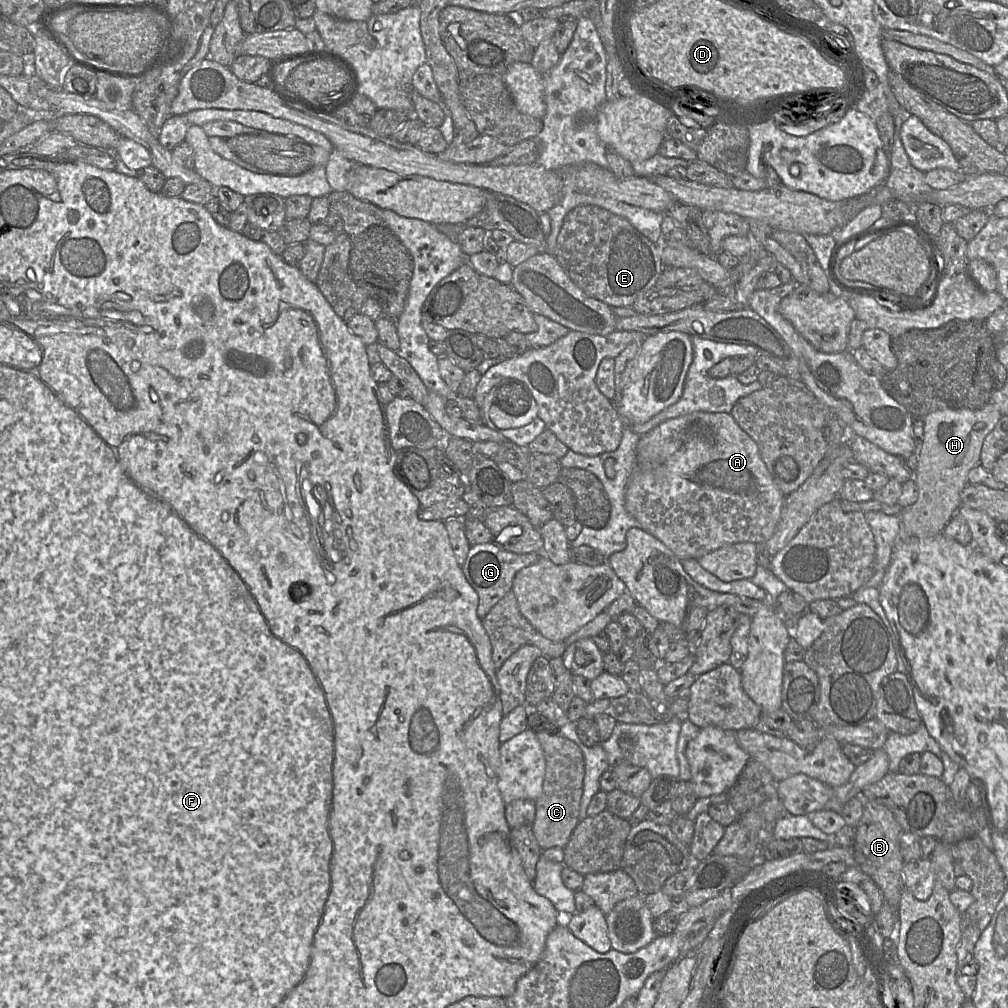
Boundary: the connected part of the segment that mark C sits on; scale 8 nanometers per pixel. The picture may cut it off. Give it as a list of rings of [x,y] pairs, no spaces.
[[[537,732],[546,767],[541,795],[535,801],[533,834],[542,850],[564,848],[579,823],[580,802],[583,794],[585,760],[580,747],[572,740],[557,734]]]

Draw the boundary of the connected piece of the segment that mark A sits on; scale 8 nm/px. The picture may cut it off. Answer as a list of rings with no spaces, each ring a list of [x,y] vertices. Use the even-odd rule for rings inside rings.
[[[697,411],[668,419],[640,437],[636,454],[636,469],[631,475],[626,489],[626,510],[641,524],[644,531],[660,540],[679,560],[698,559],[718,548],[737,542],[766,543],[773,536],[780,520],[785,495],[774,484],[756,442],[741,429],[730,413]]]

